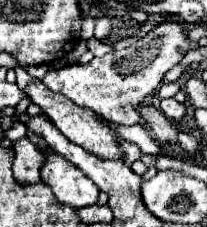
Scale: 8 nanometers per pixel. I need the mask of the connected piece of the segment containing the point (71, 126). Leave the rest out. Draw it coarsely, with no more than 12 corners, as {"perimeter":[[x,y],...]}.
{"perimeter":[[16,68],[16,84],[74,144],[132,164],[140,148]]}

